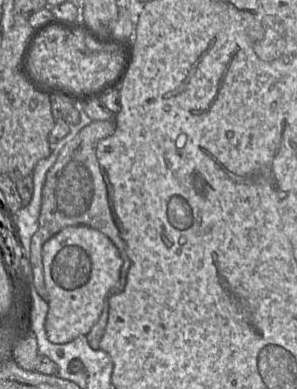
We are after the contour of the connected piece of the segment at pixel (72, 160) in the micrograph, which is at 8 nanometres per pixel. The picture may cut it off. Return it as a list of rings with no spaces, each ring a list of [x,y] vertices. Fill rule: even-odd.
[[[92,120],[83,127],[78,134],[68,142],[56,159],[54,165],[48,170],[42,189],[39,227],[31,239],[31,267],[34,285],[38,294],[48,302],[48,292],[45,286],[42,247],[52,236],[68,226],[86,225],[99,230],[110,238],[118,248],[123,264],[118,284],[107,294],[103,310],[98,321],[86,335],[88,343],[93,350],[100,349],[100,340],[104,334],[109,316],[110,295],[122,292],[126,285],[127,274],[130,268],[130,259],[126,252],[126,243],[121,238],[119,229],[112,216],[107,196],[107,187],[103,179],[100,165],[96,156],[97,143],[111,136],[116,129],[113,120]]]

